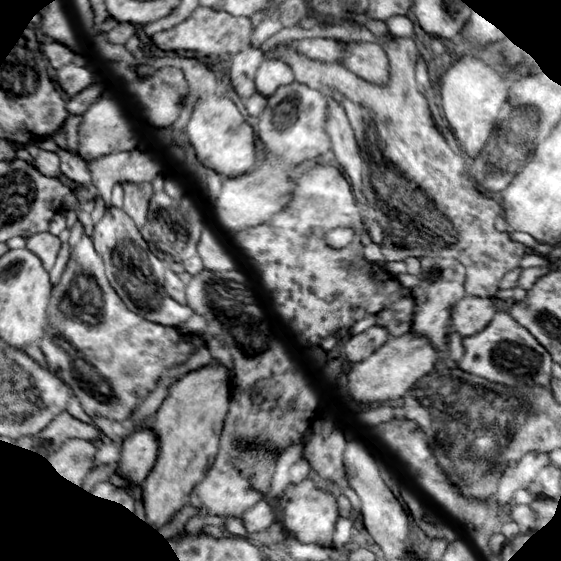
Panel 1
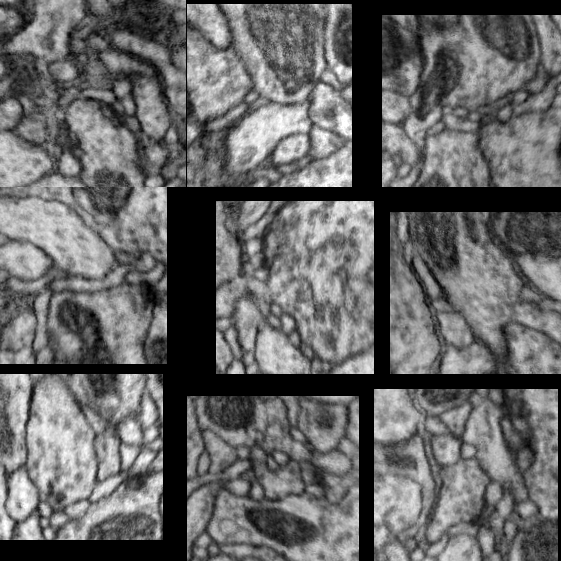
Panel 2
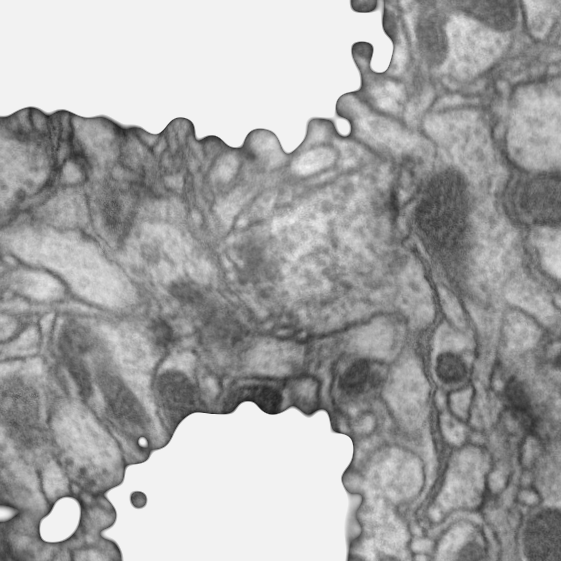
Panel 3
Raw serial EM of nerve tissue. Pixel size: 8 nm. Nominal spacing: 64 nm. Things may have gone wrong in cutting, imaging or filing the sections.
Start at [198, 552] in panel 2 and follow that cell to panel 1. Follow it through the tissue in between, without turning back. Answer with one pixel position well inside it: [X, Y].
[72, 167]

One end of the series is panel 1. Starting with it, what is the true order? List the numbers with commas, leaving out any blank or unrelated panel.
1, 3, 2

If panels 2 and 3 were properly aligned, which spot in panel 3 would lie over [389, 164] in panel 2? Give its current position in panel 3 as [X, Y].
[389, 165]

